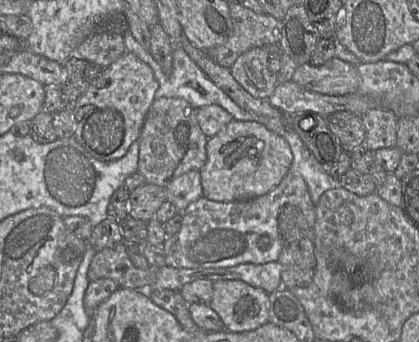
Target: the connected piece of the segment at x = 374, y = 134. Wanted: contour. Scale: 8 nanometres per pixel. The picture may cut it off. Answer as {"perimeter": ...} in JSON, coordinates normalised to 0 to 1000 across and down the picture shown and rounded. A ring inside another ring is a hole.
{"perimeter":[[[883,319],[862,336],[862,354],[871,374],[869,424],[888,442],[907,433],[945,427],[950,345],[928,322]]]}

